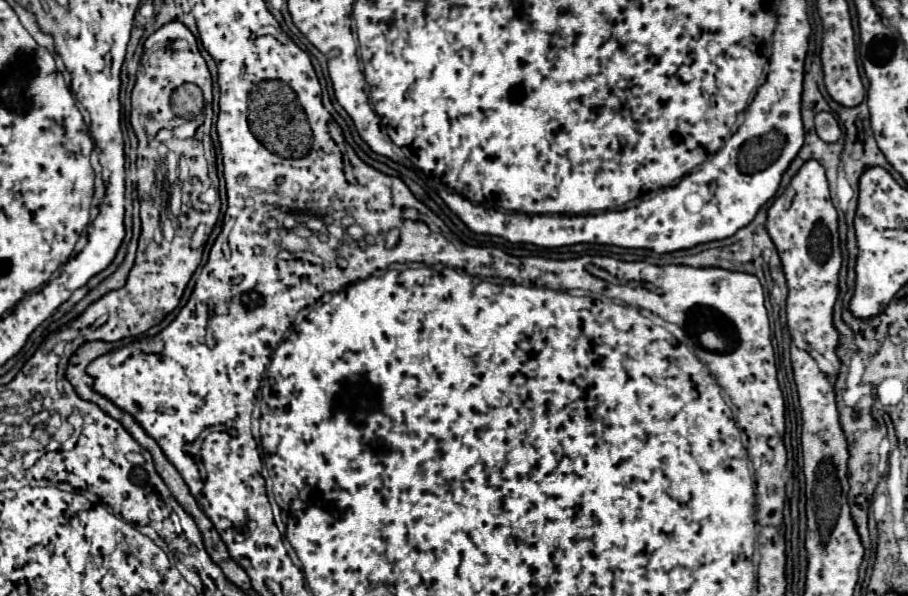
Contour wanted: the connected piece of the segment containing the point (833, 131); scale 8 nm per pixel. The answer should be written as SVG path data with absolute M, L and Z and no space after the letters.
M830 112L816 114L816 132L824 142L838 142L842 136L838 120Z

